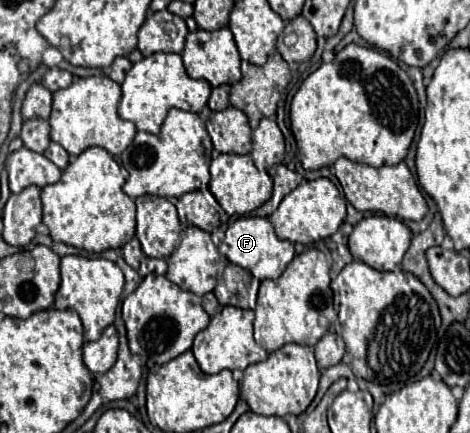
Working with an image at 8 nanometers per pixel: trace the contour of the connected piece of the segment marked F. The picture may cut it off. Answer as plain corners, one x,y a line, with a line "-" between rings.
244,216
244,218
234,220
228,226
226,238
218,246
218,250
232,264
238,264
238,266
246,268
258,280
276,280
294,258
294,244
288,242
288,240
278,240
270,220
260,218
260,216
248,216
248,218

